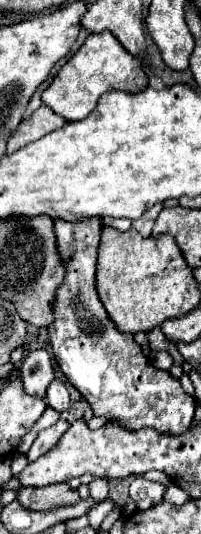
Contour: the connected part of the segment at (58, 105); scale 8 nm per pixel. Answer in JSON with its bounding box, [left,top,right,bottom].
[42,31,148,121]

